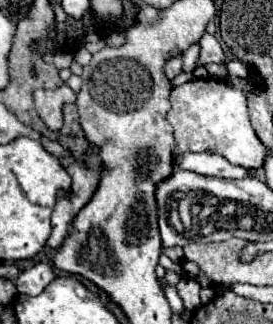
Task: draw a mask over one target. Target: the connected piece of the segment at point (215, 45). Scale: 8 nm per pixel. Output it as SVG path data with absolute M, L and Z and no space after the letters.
M208 32L203 34L203 39L199 41L199 47L201 49L199 49L197 67L205 67L209 63L225 63L227 61L225 53L223 53L223 49L219 45L219 41L213 35L209 35Z

